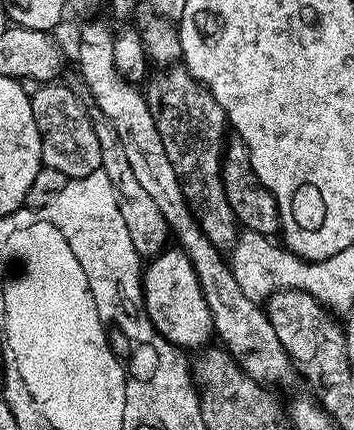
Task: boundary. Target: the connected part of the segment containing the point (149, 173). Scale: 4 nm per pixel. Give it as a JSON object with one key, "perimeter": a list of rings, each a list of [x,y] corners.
{"perimeter":[[[91,20],[79,29],[79,72],[83,75],[83,84],[91,91],[95,98],[98,113],[109,118],[113,122],[113,128],[121,137],[121,146],[125,146],[125,155],[129,157],[129,167],[133,169],[133,174],[137,182],[141,182],[141,187],[153,197],[153,202],[157,205],[157,210],[165,218],[170,235],[174,243],[182,248],[184,254],[193,262],[193,270],[197,274],[197,282],[201,282],[201,294],[205,294],[205,302],[209,306],[209,314],[213,318],[213,332],[218,343],[227,349],[228,354],[239,364],[240,370],[249,374],[256,382],[264,386],[276,386],[275,384],[287,384],[293,377],[293,365],[285,346],[281,346],[281,338],[277,338],[277,330],[273,322],[269,322],[266,311],[256,301],[245,298],[245,290],[241,290],[241,285],[237,278],[233,278],[233,270],[230,263],[225,259],[224,253],[215,248],[206,234],[202,232],[199,220],[191,212],[185,196],[181,190],[181,182],[177,174],[173,174],[173,162],[169,162],[169,154],[165,154],[165,146],[161,146],[161,134],[157,134],[157,122],[153,122],[153,114],[147,105],[147,97],[130,80],[117,70],[117,65],[113,60],[113,48],[116,33],[103,20]]]}

